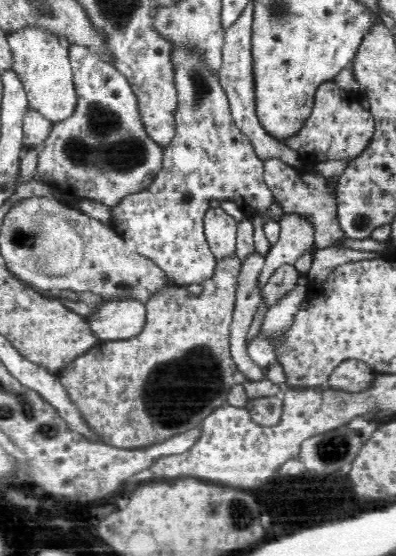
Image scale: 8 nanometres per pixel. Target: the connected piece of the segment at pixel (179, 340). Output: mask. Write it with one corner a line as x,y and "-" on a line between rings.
232,253
216,261
216,271
202,283
203,291
197,296
178,284
156,293
145,304
147,323
138,336
127,340
102,339
96,347
55,373
69,400
76,404
77,413
99,441
120,449
159,444
170,436
200,426
216,408
227,404
231,388
250,380
239,373
230,348
232,312
241,267
238,254

